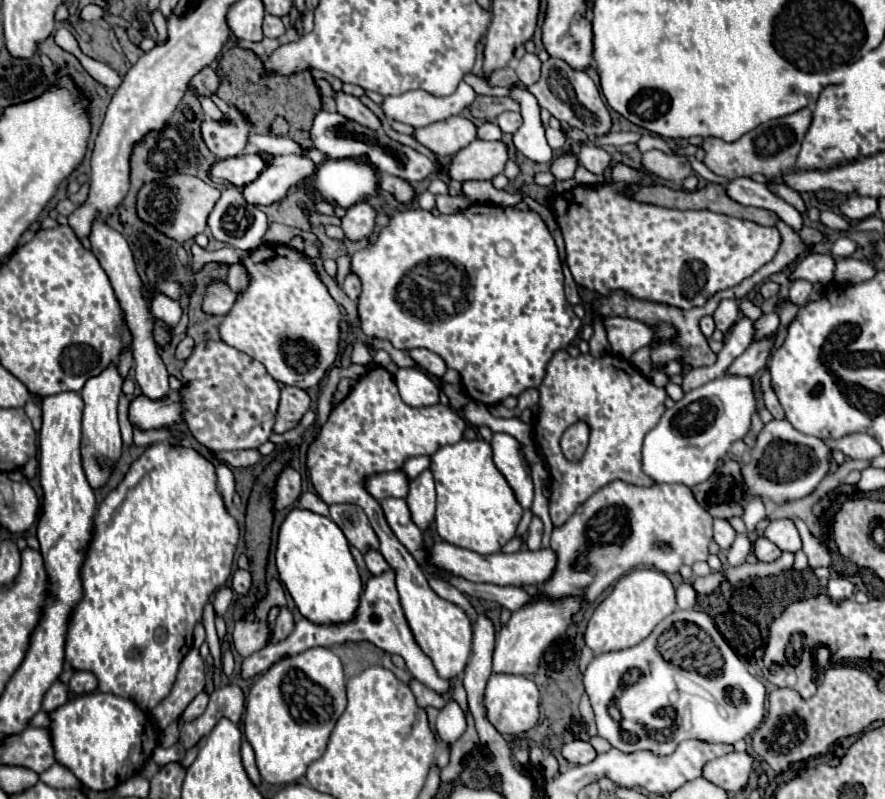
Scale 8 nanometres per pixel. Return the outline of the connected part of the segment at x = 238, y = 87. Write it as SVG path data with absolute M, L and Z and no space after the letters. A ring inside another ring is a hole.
M233 47L221 53L219 57L219 89L217 97L227 101L231 107L243 111L253 123L255 133L269 133L271 123L277 115L281 115L289 127L295 129L311 129L313 115L321 109L319 91L309 71L297 71L293 75L279 75L275 71L267 71L265 63L251 51L243 47Z

